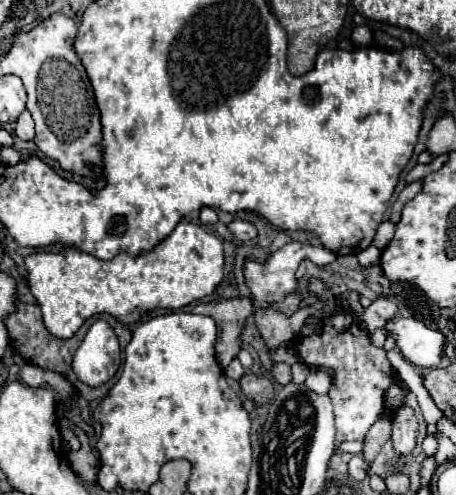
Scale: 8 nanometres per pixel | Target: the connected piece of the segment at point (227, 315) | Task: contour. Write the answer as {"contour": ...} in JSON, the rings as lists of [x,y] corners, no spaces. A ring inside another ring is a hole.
{"contour":[[[234,297],[214,303],[198,303],[192,311],[216,319],[220,331],[220,339],[216,341],[216,357],[226,369],[240,351],[240,337],[246,329],[246,319],[252,315],[252,301],[248,297]]]}

